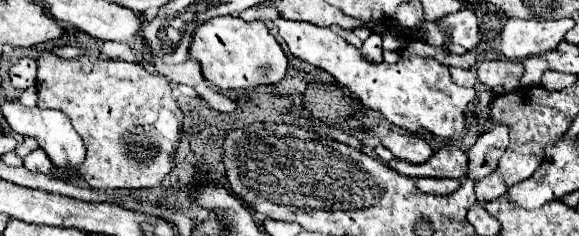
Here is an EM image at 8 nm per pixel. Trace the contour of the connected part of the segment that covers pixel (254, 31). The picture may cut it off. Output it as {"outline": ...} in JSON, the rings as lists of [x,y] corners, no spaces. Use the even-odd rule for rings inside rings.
{"outline":[[[218,16],[206,20],[192,34],[192,44],[188,48],[190,58],[196,58],[202,66],[202,74],[208,82],[216,84],[220,90],[232,88],[254,88],[264,84],[276,84],[286,76],[288,58],[282,52],[278,40],[268,32],[266,24],[260,20],[244,22],[236,16]]]}

